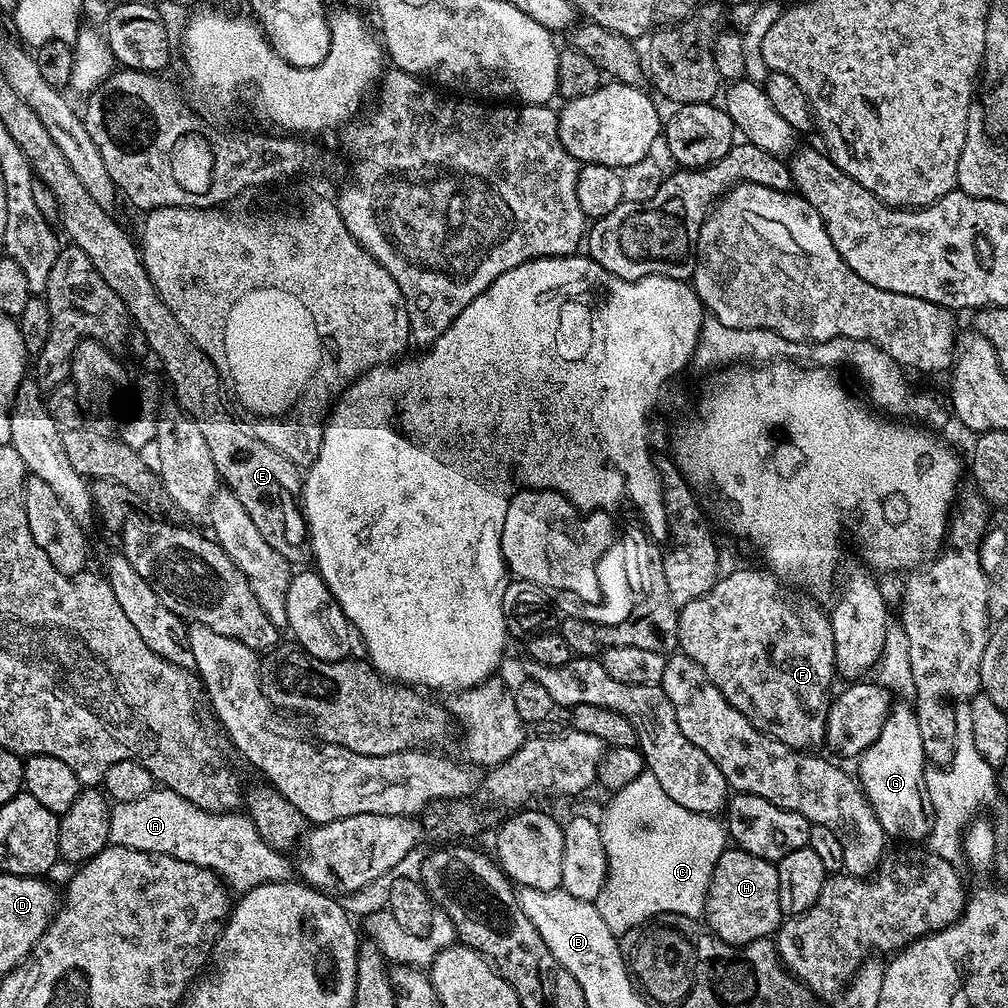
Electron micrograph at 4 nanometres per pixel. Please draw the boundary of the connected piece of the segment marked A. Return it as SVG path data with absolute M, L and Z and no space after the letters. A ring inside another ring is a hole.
M153 788L136 800L113 803L108 813L109 841L115 847L158 853L210 869L231 891L243 894L260 884L293 879L293 861L291 864L281 851L266 843L243 813L202 810L165 788Z

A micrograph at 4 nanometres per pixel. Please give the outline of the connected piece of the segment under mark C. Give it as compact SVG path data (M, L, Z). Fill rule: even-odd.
M647 770L642 774L638 774L638 778L634 778L634 782L630 782L630 786L622 786L622 790L614 793L611 799L612 801L609 802L608 809L604 812L604 820L601 819L599 821L600 833L602 834L602 846L606 850L606 862L608 863L608 877L604 880L602 890L598 893L594 901L598 914L602 914L602 922L606 922L606 926L610 926L612 932L623 934L630 931L634 926L644 924L650 919L665 914L671 914L673 916L694 916L697 918L703 917L704 903L708 897L708 887L712 881L714 866L726 847L725 825L721 821L719 824L716 821L719 819L715 815L686 810L686 806L678 806L678 802L674 802L674 798L670 798L670 794L666 794L666 790L662 790L662 782L658 782L658 778Z

